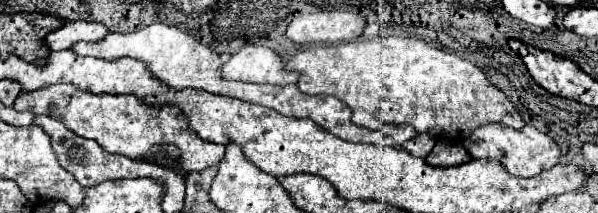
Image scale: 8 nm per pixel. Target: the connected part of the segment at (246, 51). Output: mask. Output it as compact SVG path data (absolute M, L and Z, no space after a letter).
M245 46L237 54L231 54L225 60L221 74L227 80L243 80L243 82L255 82L255 84L273 84L273 86L287 86L299 80L299 72L287 72L281 56L265 46Z

